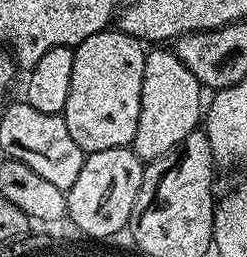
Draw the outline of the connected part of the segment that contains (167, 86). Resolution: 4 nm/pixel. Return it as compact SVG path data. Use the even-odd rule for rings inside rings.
M154 46L147 51L144 82L140 94L140 122L136 122L133 150L143 162L168 154L172 146L184 142L199 127L204 116L204 89L201 82L180 62L173 50Z

